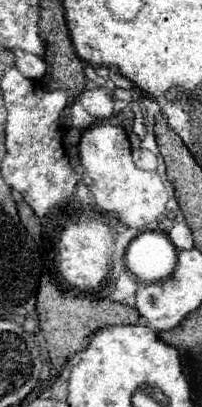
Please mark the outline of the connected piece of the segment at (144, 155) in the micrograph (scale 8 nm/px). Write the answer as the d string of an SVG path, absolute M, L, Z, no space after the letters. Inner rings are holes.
M133 150L133 162L137 168L143 168L143 170L155 170L157 168L157 156L149 150Z

